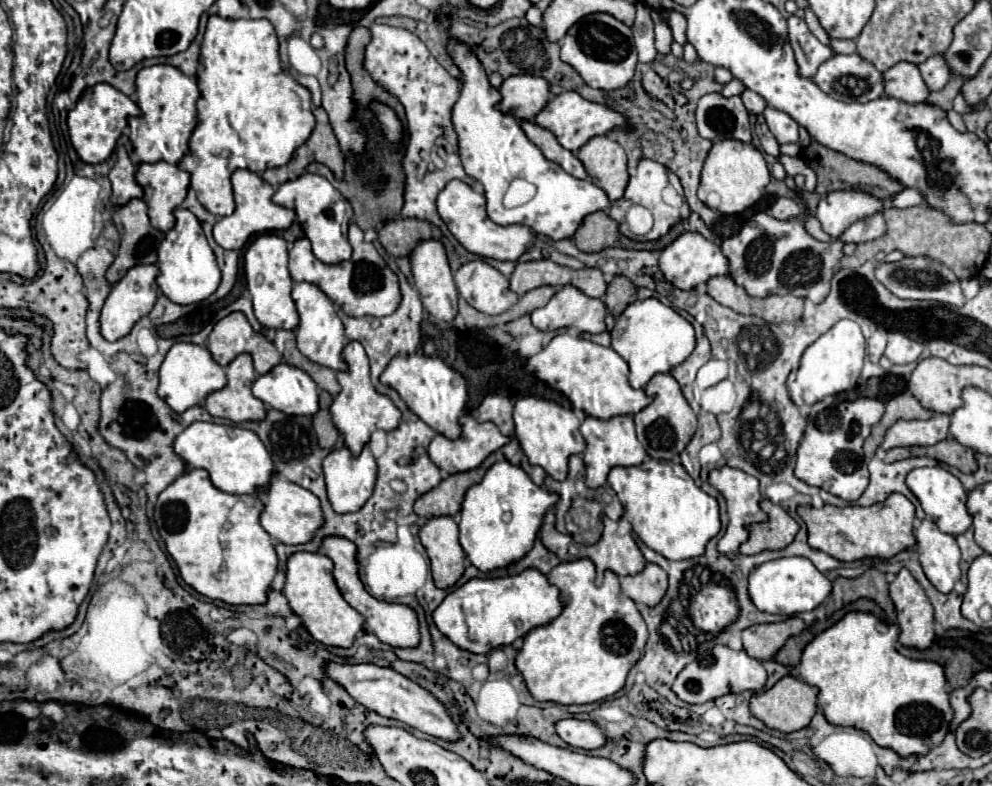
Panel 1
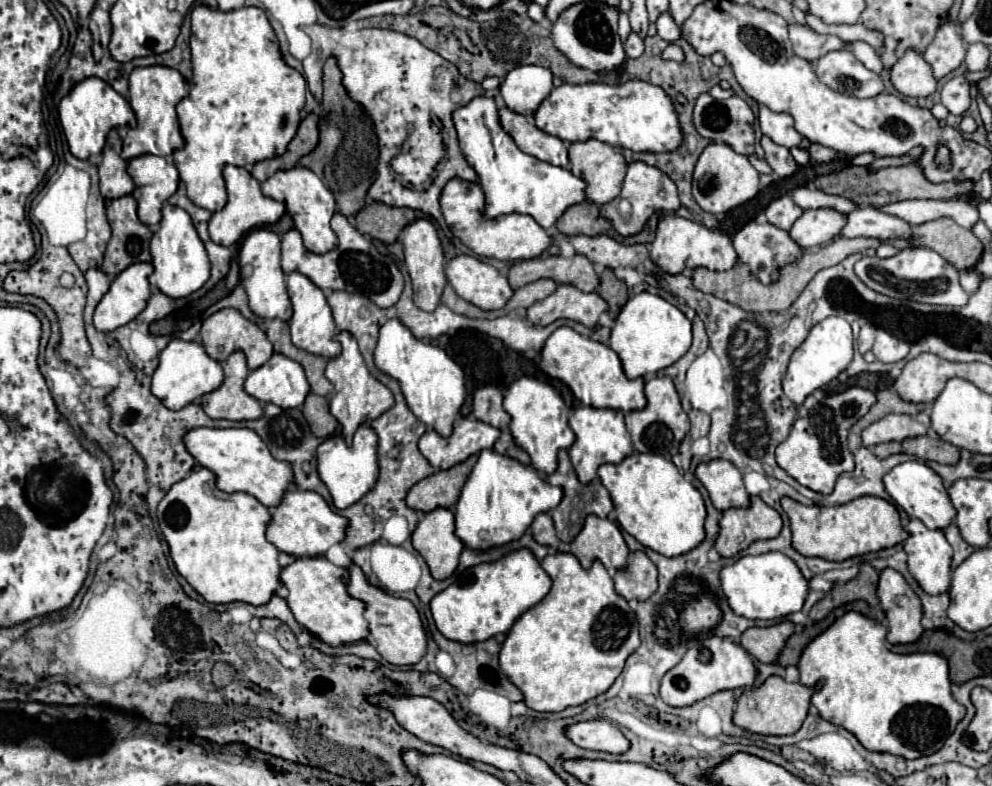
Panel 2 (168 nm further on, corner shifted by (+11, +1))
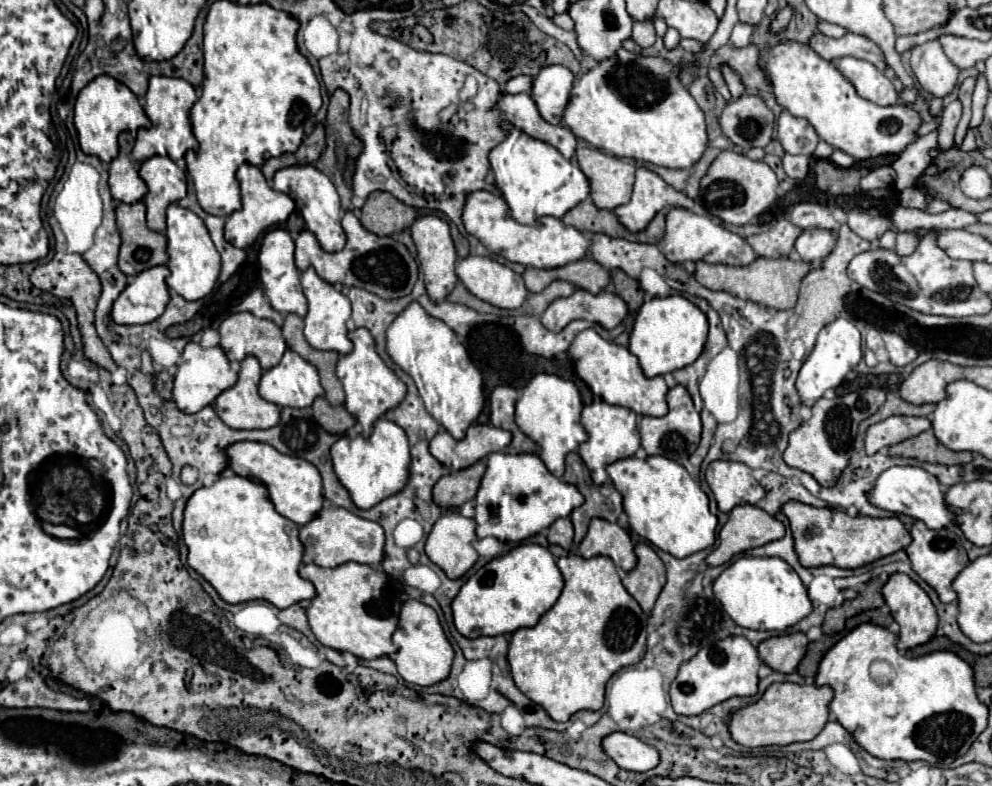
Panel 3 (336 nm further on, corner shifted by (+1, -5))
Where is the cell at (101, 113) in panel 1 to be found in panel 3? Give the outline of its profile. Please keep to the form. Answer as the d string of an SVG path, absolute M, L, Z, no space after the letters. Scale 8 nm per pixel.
M100 75L90 81L76 99L74 111L74 125L78 129L80 147L88 155L100 157L104 163L110 163L118 153L118 135L122 131L136 131L142 127L152 127L150 119L146 117L138 97L120 81L110 75Z

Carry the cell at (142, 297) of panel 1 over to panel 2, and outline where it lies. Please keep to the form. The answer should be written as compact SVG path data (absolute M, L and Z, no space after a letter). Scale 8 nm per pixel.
M134 263L112 281L94 311L94 327L98 331L114 331L144 311L150 297L148 275L152 271L150 263Z

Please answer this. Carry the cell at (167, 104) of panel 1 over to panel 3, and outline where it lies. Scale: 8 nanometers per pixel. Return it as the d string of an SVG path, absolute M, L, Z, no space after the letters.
M152 77L144 105L144 111L152 121L152 127L138 130L131 152L132 158L144 161L148 157L160 155L178 161L180 157L184 157L188 149L196 151L198 141L192 133L192 123L190 123L190 109L194 103L196 103L196 91L188 81L176 77Z

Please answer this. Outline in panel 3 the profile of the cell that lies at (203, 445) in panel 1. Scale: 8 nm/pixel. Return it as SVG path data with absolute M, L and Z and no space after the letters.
M256 441L234 443L226 453L230 457L230 465L236 475L264 483L268 487L270 499L282 517L298 525L306 525L314 517L318 517L324 503L324 495L322 495L322 477L312 463L300 457L282 455L272 445L256 443Z

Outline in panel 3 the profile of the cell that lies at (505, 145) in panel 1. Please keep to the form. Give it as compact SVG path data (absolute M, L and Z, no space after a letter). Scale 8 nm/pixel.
M504 123L502 127L508 131L508 135L490 151L490 165L496 185L502 191L506 203L510 205L510 213L518 223L534 225L544 215L562 219L566 211L588 197L588 179L578 165L564 159L560 151L554 149L550 143L534 139L508 123Z

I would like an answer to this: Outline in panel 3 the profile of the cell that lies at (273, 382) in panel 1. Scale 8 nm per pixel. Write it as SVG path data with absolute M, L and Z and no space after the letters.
M286 349L282 361L262 375L258 391L260 391L262 399L266 399L278 407L310 407L316 397L324 395L324 389L322 389L320 377L318 377L318 369L312 363L308 363L306 359L302 359L298 353L294 353L292 349Z

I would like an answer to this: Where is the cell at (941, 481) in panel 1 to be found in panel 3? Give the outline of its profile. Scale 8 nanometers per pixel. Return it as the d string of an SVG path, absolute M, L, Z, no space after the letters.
M902 465L902 467L890 467L878 475L874 481L870 493L866 493L868 501L880 509L902 513L908 517L914 517L918 521L924 521L928 529L940 529L948 527L954 521L954 513L944 503L944 493L940 489L940 483L934 475L928 475L922 467Z

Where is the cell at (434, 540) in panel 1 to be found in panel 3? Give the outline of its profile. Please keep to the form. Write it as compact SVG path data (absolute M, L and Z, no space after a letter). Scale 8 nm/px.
M450 511L434 523L426 539L426 555L446 573L446 577L458 579L480 557L474 543L476 521Z

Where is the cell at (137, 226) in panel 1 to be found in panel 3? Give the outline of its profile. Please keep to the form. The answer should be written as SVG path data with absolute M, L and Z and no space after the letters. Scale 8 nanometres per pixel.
M142 201L136 203L118 203L116 207L116 227L122 237L122 247L120 247L120 257L118 257L118 267L124 275L138 275L150 267L164 265L168 263L168 253L166 253L166 235L156 233L148 229L146 225L146 207Z

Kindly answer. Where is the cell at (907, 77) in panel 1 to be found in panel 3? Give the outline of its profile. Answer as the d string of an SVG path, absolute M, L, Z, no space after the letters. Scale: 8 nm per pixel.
M938 39L914 47L910 65L920 87L934 97L946 97L954 89L960 73L960 69L946 57Z

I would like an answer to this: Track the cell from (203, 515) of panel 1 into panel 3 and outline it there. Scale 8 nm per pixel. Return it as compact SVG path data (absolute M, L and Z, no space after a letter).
M236 473L220 475L212 487L200 487L188 501L184 511L184 541L188 545L188 565L194 567L228 603L244 603L252 599L264 599L276 605L278 609L296 605L302 599L314 599L316 589L310 581L298 575L302 565L304 545L298 537L300 527L282 517L270 497L268 489L262 483L240 477Z

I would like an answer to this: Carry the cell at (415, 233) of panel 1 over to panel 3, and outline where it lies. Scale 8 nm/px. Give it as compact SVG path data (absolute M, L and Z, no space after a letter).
M388 191L370 193L360 211L360 223L376 235L396 235L416 219L416 209L398 201Z

